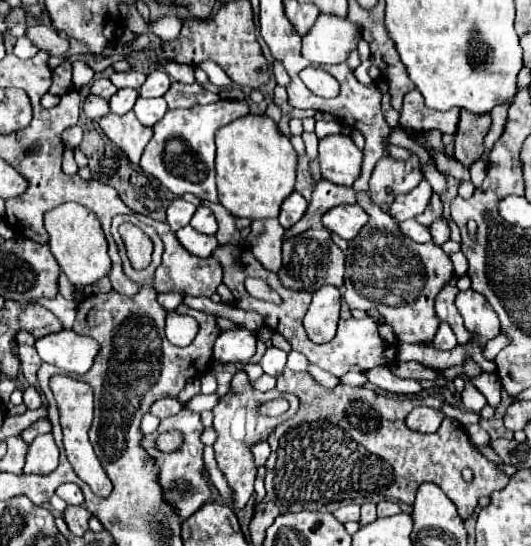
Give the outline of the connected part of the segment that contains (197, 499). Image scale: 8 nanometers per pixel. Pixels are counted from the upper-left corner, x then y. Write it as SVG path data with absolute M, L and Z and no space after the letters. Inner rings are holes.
M183 408L179 414L161 420L161 424L159 424L159 428L155 432L145 434L141 438L141 444L145 444L145 448L149 450L149 456L159 466L159 484L161 484L161 490L165 492L165 502L169 502L169 506L177 512L177 516L181 516L181 520L189 518L205 502L211 500L211 488L209 488L209 484L203 478L203 442L201 442L201 432L203 432L201 416L191 412L191 410L187 410L187 408ZM167 430L179 430L185 436L185 442L183 442L179 452L163 454L163 452L159 452L155 448L155 438L161 432L167 432Z

